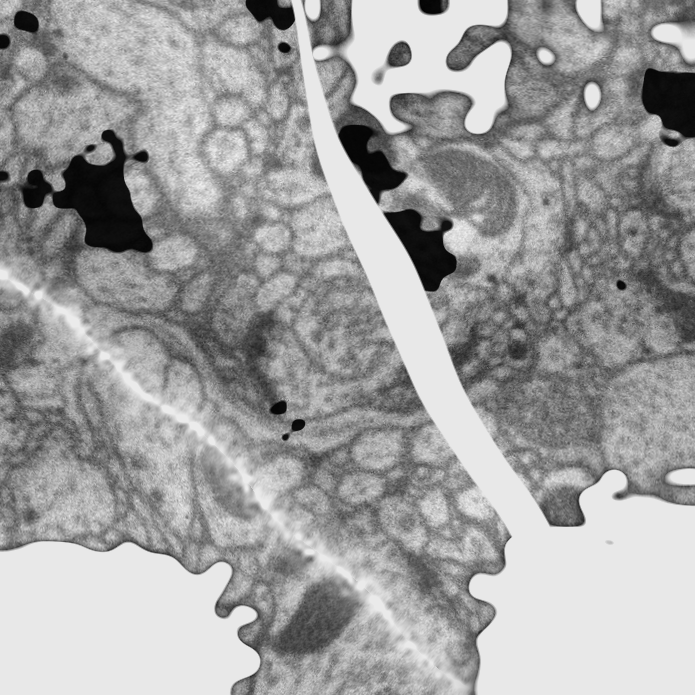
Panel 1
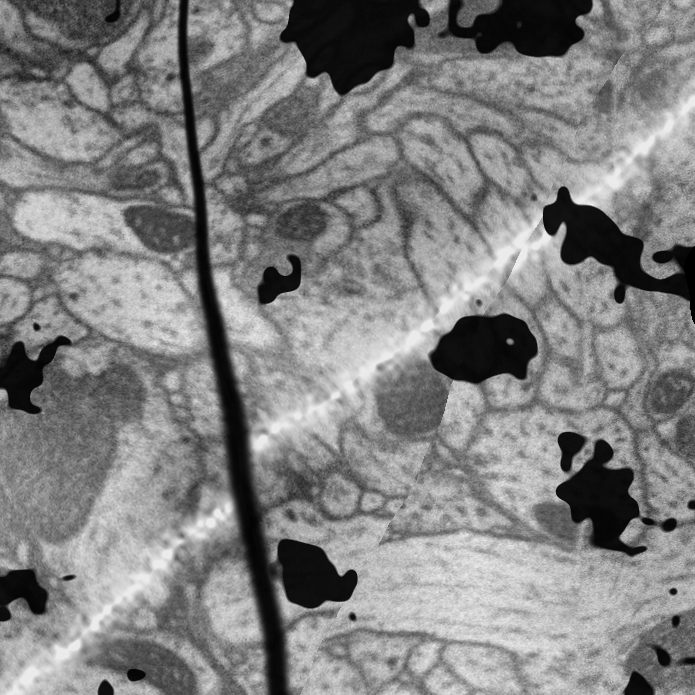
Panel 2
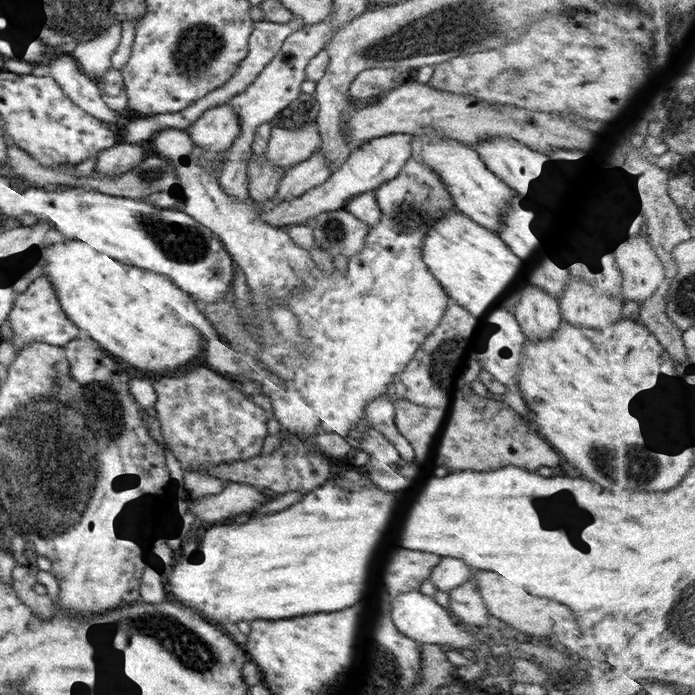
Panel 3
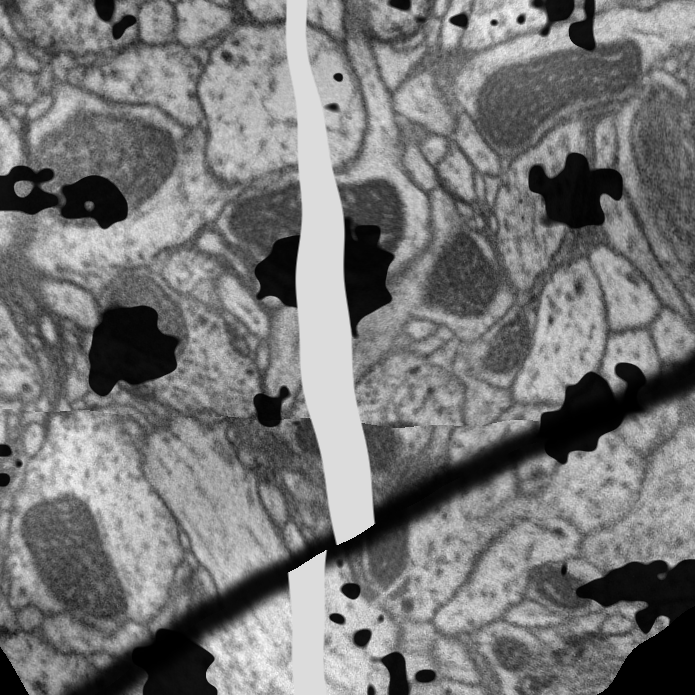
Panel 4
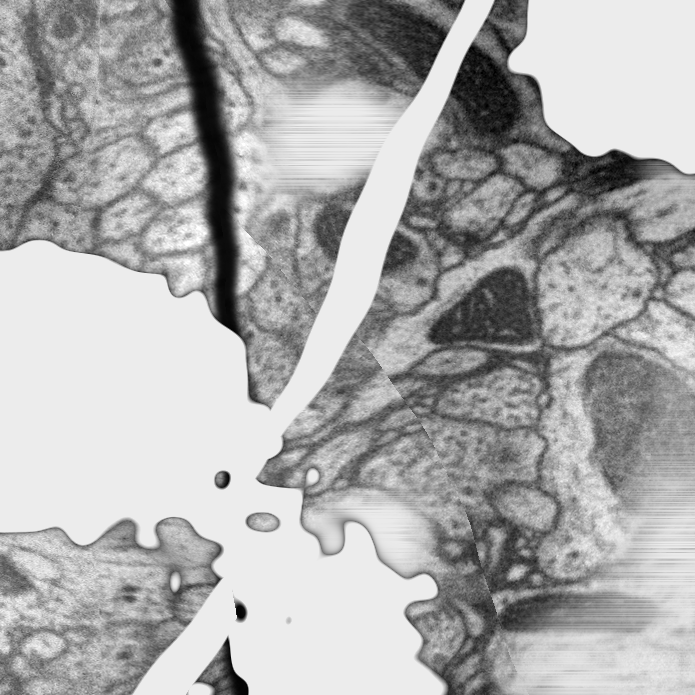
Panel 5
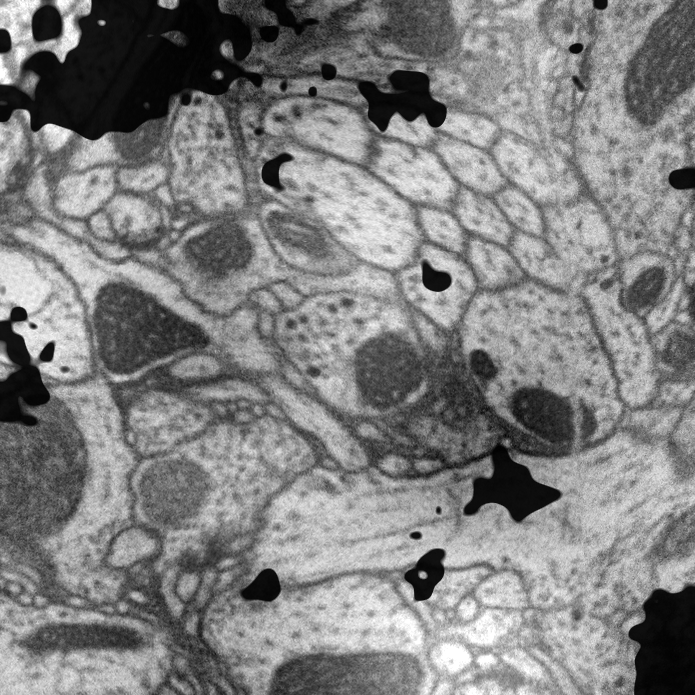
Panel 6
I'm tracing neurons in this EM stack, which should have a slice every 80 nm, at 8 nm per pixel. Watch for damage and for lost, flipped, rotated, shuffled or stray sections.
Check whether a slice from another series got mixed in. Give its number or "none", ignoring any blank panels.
1

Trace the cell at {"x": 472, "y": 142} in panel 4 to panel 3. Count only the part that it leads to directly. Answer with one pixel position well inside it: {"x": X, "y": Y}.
{"x": 285, "y": 148}

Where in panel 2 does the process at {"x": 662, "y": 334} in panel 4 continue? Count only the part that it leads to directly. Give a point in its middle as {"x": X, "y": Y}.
{"x": 498, "y": 162}

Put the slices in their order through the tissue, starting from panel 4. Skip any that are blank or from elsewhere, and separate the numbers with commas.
4, 6, 5, 2, 3

